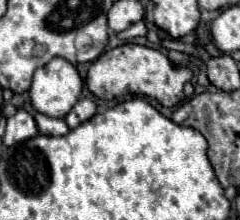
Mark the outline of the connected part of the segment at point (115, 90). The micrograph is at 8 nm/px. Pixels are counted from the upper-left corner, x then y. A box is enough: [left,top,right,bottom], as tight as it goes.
[87,45,191,107]

